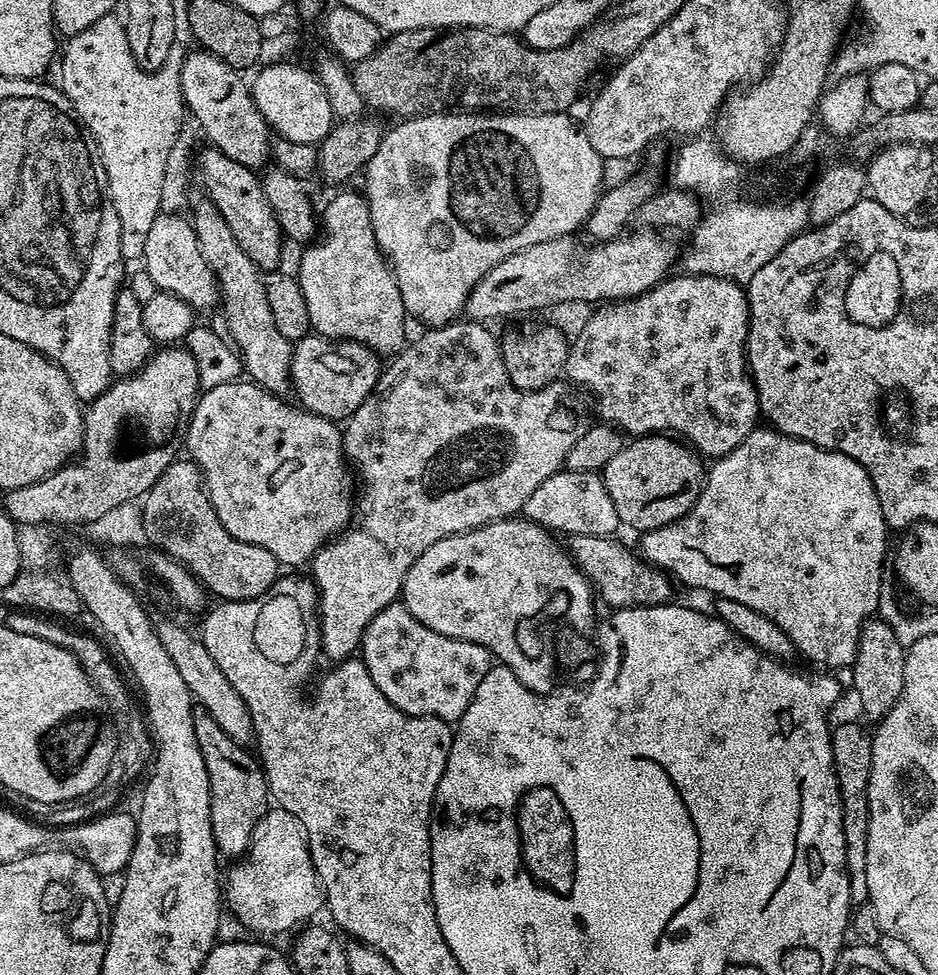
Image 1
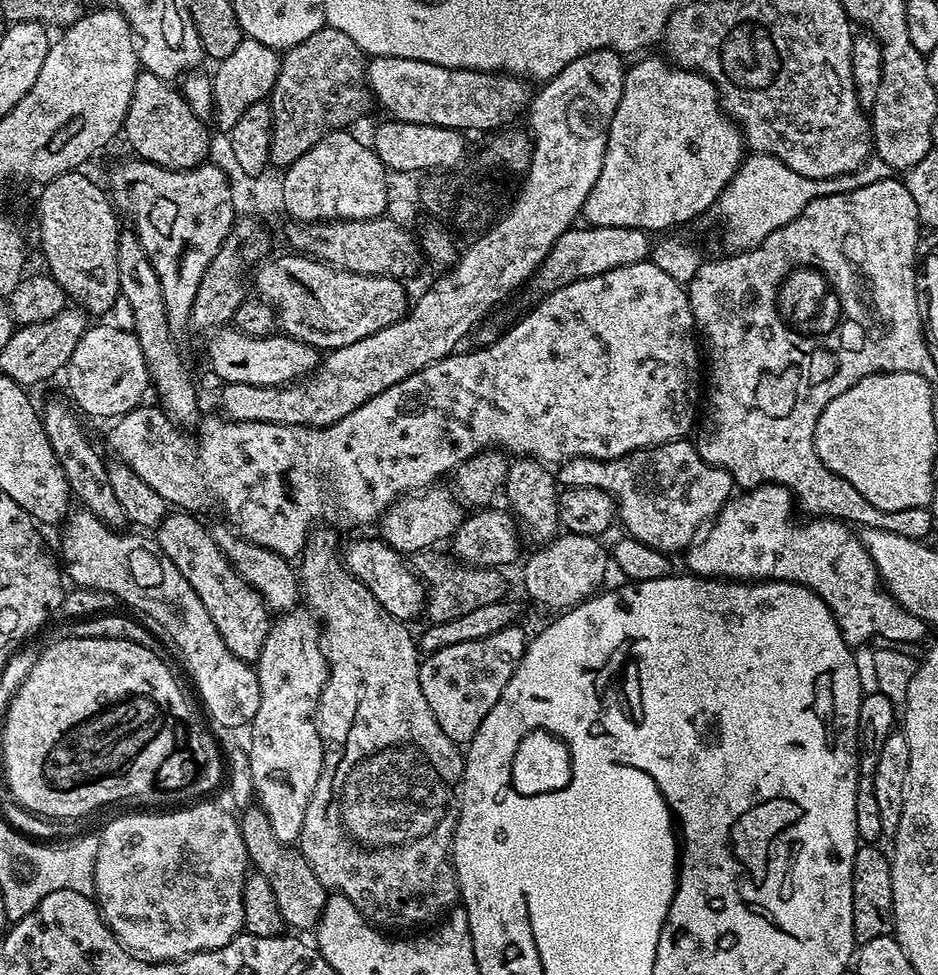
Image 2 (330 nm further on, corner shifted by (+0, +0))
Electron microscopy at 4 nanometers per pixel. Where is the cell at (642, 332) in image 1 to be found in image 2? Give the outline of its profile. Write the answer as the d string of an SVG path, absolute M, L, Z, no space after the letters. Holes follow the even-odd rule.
M688 438L656 444L653 448L634 450L613 460L591 460L579 456L564 461L555 469L554 475L564 488L606 490L606 494L610 494L616 502L619 523L624 523L623 531L638 542L667 554L680 551L683 553L697 539L696 531L715 520L720 509L734 495L732 475L724 468L715 468L712 464L706 463L698 454L695 443Z

